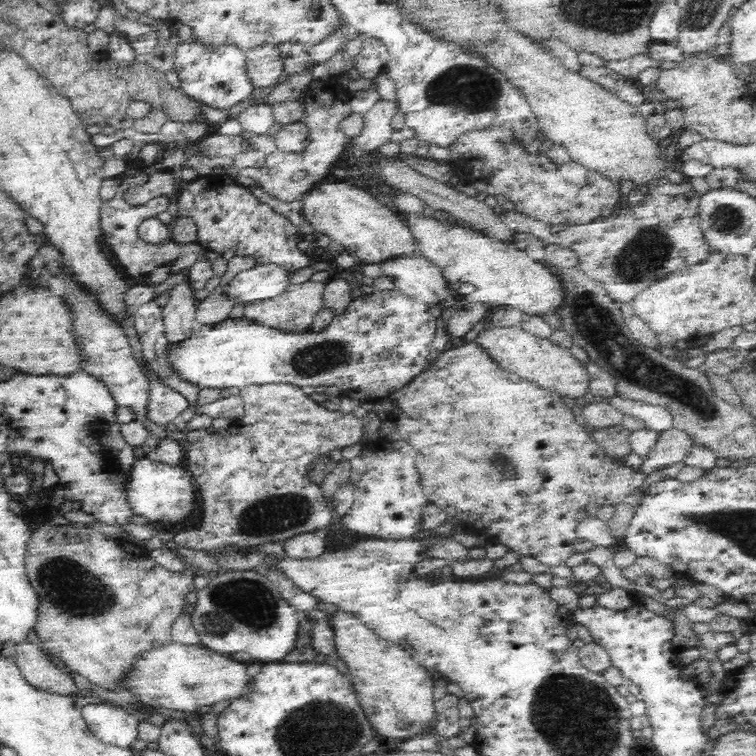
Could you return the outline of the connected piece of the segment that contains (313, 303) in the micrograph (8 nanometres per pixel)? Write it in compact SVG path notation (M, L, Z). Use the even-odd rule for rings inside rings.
M311 279L298 284L290 283L274 298L245 305L243 317L252 324L259 324L290 334L306 332L309 330L310 323L314 320L318 311L323 308L324 287L323 282L312 281Z

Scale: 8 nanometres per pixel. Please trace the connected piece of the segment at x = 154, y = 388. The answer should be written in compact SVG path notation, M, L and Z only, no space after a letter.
M148 360L144 368L146 368L144 372L150 381L149 415L154 422L166 428L183 410L189 407L188 399L180 391L164 383L162 377L148 365Z

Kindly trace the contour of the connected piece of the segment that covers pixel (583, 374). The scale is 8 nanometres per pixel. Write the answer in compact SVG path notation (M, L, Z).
M490 326L473 339L487 355L508 373L514 373L524 380L533 382L540 388L552 390L572 402L575 398L585 396L587 392L587 372L585 365L570 353L569 349L552 344L544 339L526 332L520 327Z

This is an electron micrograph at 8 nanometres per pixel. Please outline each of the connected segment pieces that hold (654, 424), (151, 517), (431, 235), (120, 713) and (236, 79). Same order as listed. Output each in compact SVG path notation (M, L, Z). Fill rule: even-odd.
M613 396L609 402L622 415L632 416L644 421L647 430L654 430L658 434L673 428L673 417L671 412L661 407L644 405L634 400L626 400L620 396Z
M139 456L127 476L124 495L134 515L144 516L148 518L149 524L164 529L180 524L192 515L195 490L190 472L184 470L182 466L169 466Z
M400 213L403 224L411 232L417 251L430 262L438 265L455 298L466 302L482 302L491 308L507 306L531 315L553 313L563 299L559 280L545 267L544 261L535 261L524 250L510 244L484 236L482 232L466 225L450 224L428 218L423 213ZM469 282L474 291L462 295L460 285Z
M88 704L81 709L88 730L104 744L130 748L138 738L140 720L122 707L106 704Z
M191 37L176 46L173 70L181 81L181 91L202 105L228 111L233 105L250 98L253 91L246 73L245 53L236 46L198 44Z

